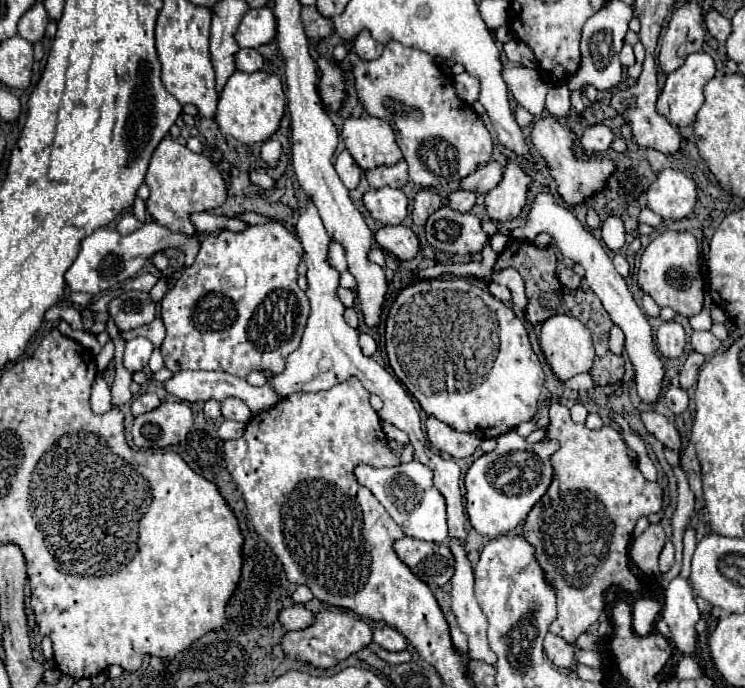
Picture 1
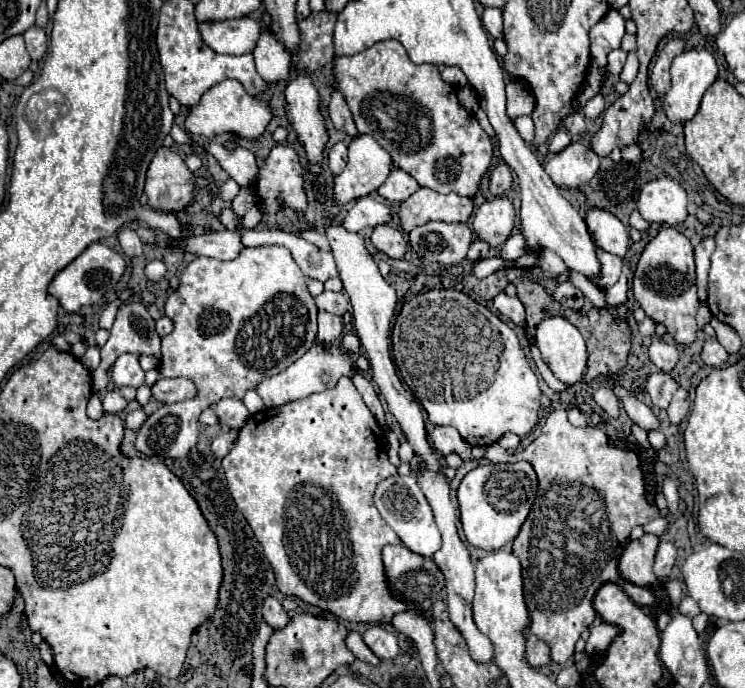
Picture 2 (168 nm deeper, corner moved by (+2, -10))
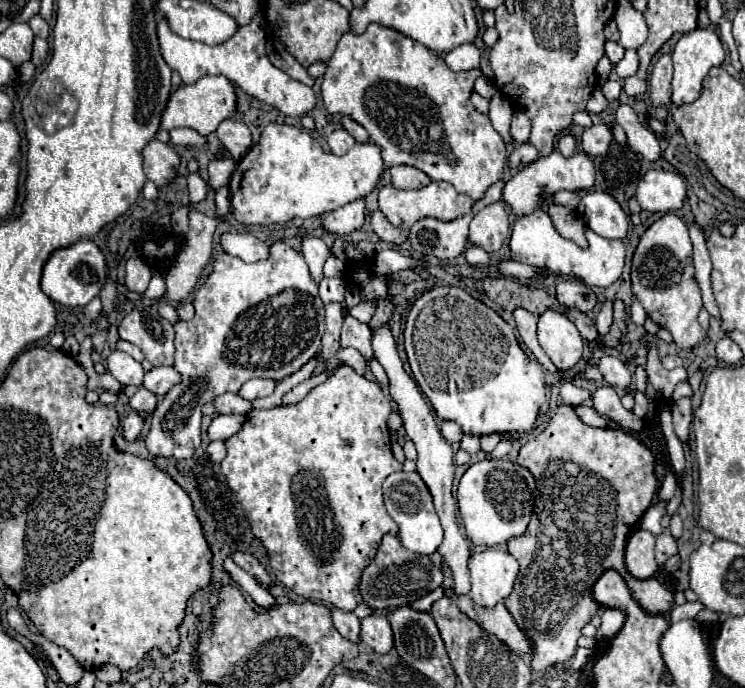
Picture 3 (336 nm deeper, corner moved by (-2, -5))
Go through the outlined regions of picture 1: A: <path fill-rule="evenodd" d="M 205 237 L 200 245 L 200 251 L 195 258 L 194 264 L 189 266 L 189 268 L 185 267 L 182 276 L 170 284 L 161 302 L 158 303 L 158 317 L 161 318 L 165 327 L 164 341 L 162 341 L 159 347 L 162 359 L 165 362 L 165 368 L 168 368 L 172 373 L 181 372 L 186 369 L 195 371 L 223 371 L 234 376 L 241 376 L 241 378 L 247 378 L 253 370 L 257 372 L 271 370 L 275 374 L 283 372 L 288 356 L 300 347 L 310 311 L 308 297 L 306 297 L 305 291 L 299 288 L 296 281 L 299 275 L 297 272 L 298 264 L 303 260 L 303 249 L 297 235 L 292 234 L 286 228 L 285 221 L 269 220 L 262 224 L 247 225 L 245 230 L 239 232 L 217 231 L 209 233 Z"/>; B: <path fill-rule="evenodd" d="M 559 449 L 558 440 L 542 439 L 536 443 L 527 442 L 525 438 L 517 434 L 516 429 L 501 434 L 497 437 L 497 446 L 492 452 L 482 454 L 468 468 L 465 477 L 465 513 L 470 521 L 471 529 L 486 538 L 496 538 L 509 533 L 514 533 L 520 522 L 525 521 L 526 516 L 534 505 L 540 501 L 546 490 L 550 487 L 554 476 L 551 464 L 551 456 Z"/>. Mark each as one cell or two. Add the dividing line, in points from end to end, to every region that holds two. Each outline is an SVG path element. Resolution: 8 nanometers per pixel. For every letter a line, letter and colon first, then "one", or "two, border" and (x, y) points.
A: one
B: one

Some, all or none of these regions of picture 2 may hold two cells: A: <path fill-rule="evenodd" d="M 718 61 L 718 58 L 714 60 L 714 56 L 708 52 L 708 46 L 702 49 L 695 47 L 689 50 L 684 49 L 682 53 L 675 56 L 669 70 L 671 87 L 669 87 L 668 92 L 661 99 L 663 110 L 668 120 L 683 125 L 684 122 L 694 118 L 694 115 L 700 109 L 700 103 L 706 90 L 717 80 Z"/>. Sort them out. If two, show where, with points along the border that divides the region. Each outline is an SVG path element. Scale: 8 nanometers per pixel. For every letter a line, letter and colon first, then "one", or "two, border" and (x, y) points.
A: one

